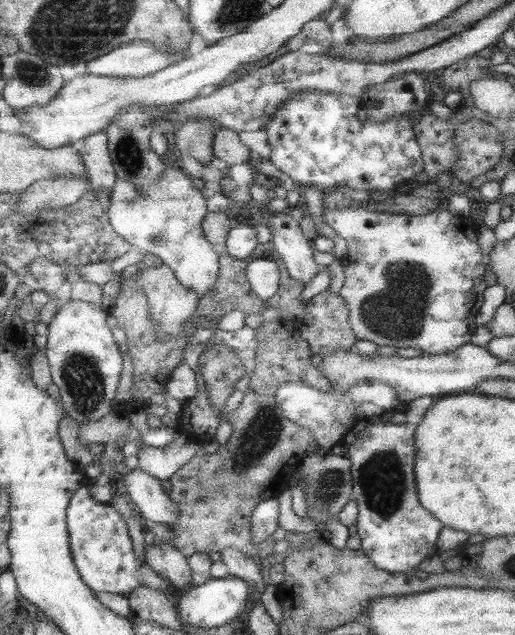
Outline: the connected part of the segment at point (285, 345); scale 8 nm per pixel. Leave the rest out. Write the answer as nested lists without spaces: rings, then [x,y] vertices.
[[[281,315],[270,316],[257,328],[259,347],[257,347],[256,376],[242,407],[235,412],[227,408],[227,400],[237,391],[235,389],[237,382],[247,374],[247,367],[239,357],[239,353],[220,343],[209,347],[199,359],[208,399],[212,407],[219,410],[221,417],[232,425],[232,434],[227,443],[220,446],[216,452],[211,455],[199,453],[169,480],[171,483],[169,494],[181,511],[180,517],[169,528],[172,538],[167,540],[167,545],[179,549],[187,558],[199,553],[221,553],[225,549],[236,548],[256,560],[271,559],[271,552],[276,546],[273,537],[260,545],[254,543],[254,527],[252,527],[254,509],[260,507],[265,500],[277,498],[285,489],[289,489],[295,471],[300,469],[302,461],[316,446],[313,433],[309,429],[298,429],[297,425],[285,415],[277,401],[277,389],[287,382],[303,382],[325,392],[333,388],[330,379],[325,377],[321,369],[317,369],[318,357],[310,348],[309,342],[303,339],[301,328],[302,324],[298,319],[286,319]]]

